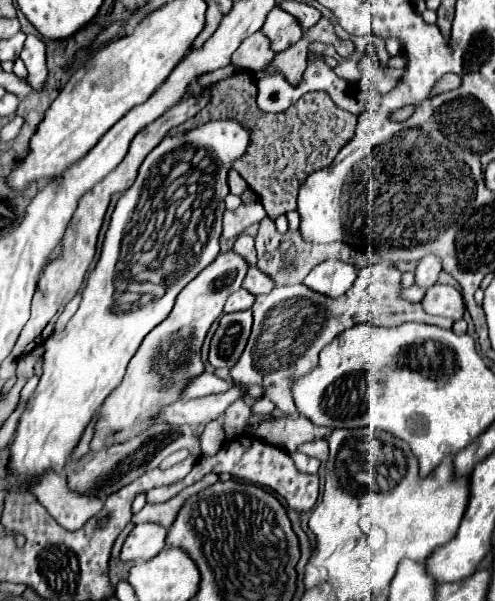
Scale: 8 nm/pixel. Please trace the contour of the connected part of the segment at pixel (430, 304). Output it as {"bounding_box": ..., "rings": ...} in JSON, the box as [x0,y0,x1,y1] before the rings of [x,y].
{"bounding_box":[422,283,464,321],"rings":[[[442,283],[432,285],[422,299],[422,307],[426,313],[450,317],[452,321],[460,321],[464,317],[462,295],[452,285],[442,285]]]}

